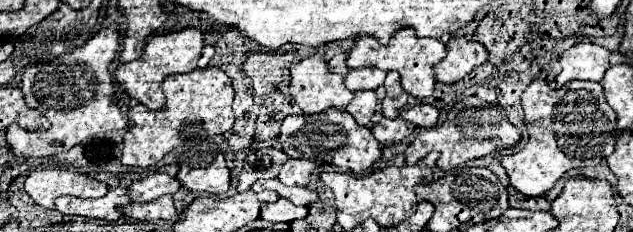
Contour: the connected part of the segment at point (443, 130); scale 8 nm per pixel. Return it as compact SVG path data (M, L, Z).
M474 95L474 97L466 97L466 99L458 101L448 111L448 117L442 125L418 133L418 137L406 147L404 157L406 157L408 165L414 165L426 153L438 151L440 153L438 167L442 171L450 171L450 169L458 167L460 163L484 157L488 153L500 151L504 147L512 147L518 141L520 141L520 131L518 131L518 127L514 127L508 121L508 117L504 115L504 109L500 105L494 105L494 103L486 103Z

